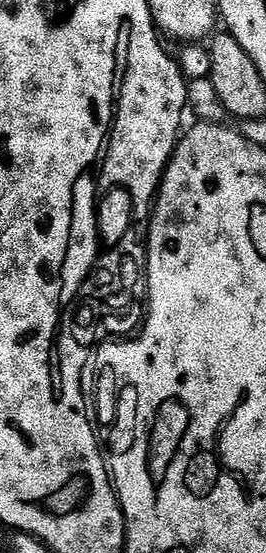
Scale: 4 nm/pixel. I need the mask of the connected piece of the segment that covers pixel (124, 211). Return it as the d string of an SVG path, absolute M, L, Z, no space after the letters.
M98 153L94 159L87 163L88 167L79 171L79 175L75 176L75 181L71 186L71 221L75 221L75 195L79 195L79 187L87 187L87 183L91 183L91 179L95 179L95 261L93 266L89 268L87 276L83 279L83 283L78 288L78 293L85 293L85 305L81 305L83 301L79 299L77 307L67 307L67 317L63 317L63 325L61 331L71 331L71 337L95 337L95 339L111 339L111 345L135 345L135 343L143 343L143 339L147 339L147 327L151 327L151 307L155 307L155 299L151 296L151 231L155 231L155 215L159 215L159 199L163 199L163 183L167 183L167 175L171 175L171 167L169 173L161 175L159 179L151 179L155 182L155 187L151 187L151 199L147 199L147 215L143 215L143 211L139 211L139 199L135 199L135 191L131 191L131 187L127 187L127 183L107 183L107 167L103 167L103 159L99 159Z

